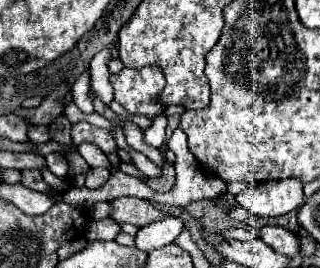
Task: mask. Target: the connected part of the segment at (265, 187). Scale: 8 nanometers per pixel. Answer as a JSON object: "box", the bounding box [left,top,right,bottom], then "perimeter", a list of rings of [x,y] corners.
{"box":[236,180,304,216],"perimeter":[[[266,180],[256,188],[246,188],[236,196],[238,204],[256,216],[278,216],[296,210],[304,204],[302,182],[290,180]]]}

